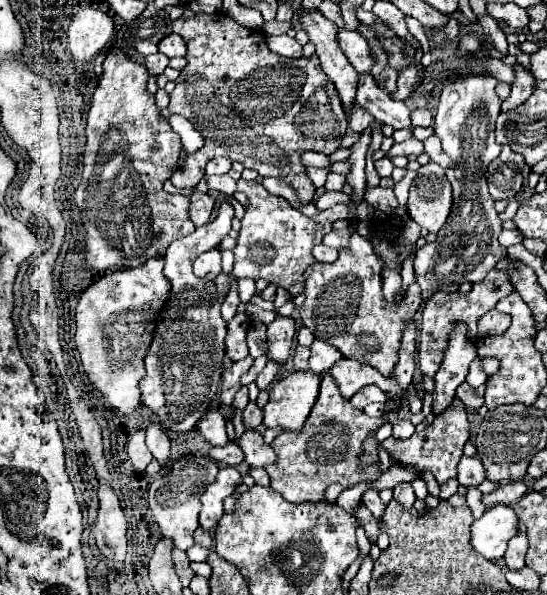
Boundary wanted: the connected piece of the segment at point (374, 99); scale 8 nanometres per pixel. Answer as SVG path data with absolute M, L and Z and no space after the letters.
M360 75L356 105L370 111L372 117L382 125L390 125L394 129L404 129L412 125L410 109L406 107L406 103L396 101L382 89L378 89L378 85L374 85L372 75Z

